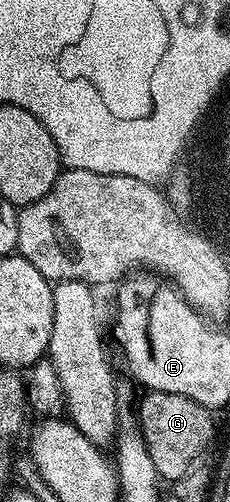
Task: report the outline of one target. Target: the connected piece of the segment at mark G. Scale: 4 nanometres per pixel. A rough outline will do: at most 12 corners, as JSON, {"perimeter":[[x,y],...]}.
{"perimeter":[[149,390],[138,428],[158,475],[174,482],[205,454],[213,414]]}

